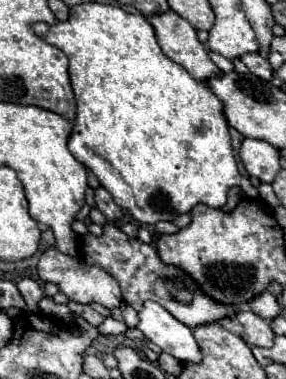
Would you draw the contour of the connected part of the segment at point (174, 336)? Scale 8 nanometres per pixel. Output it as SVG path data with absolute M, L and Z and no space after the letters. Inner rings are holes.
M143 303L137 329L145 335L145 339L149 339L157 347L161 347L161 351L173 355L175 359L183 363L199 363L201 351L193 339L193 331L187 325L179 323L159 303Z

